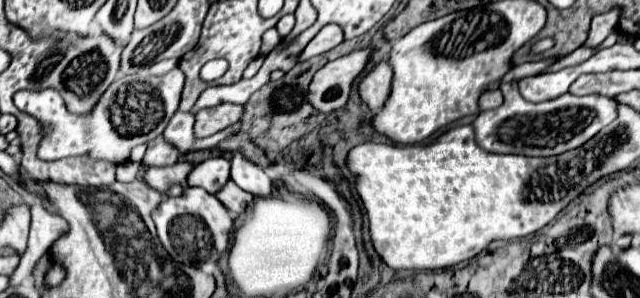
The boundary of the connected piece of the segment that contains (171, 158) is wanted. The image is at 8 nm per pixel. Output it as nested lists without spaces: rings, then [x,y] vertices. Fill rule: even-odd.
[[[157,136],[155,140],[151,140],[147,154],[143,158],[143,162],[149,166],[171,166],[177,160],[179,160],[179,150],[177,146],[167,142],[165,136]]]

